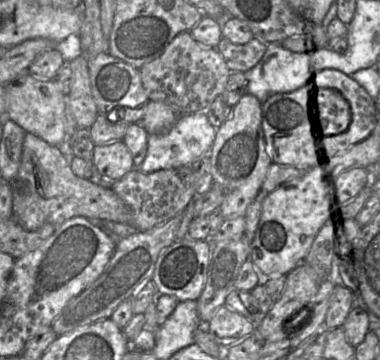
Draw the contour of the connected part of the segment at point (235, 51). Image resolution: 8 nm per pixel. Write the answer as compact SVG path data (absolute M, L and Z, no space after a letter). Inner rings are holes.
M253 37L246 44L233 44L222 38L216 49L231 72L246 72L253 68L263 57L267 43Z

